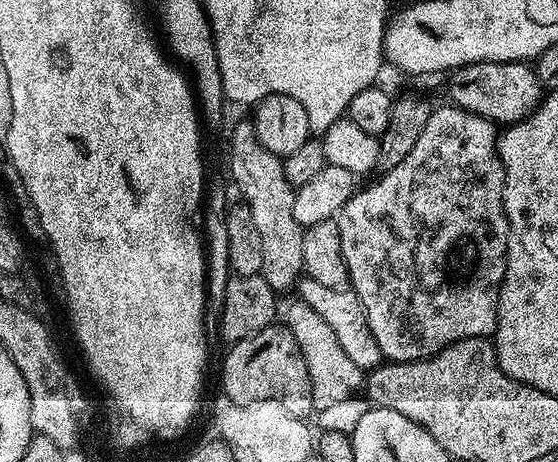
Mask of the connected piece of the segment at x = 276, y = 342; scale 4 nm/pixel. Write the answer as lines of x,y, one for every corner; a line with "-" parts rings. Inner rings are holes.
275,323
268,326
264,331
256,331
243,341
235,341
229,346
226,358
222,361
222,389
226,392
226,401
235,405
247,405
257,401
278,401
292,415
299,419
311,416
314,404
312,403
312,383
308,379
308,367
304,363
304,355
296,343
296,339
290,330
281,324

